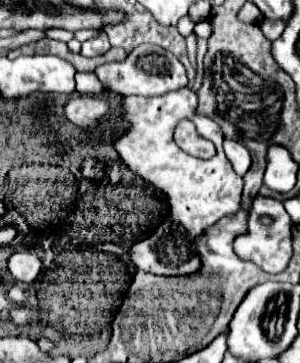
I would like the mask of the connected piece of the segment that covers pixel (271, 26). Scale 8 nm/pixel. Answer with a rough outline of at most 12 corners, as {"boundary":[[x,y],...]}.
{"boundary":[[262,20],[260,30],[268,40],[280,38],[284,22]]}

